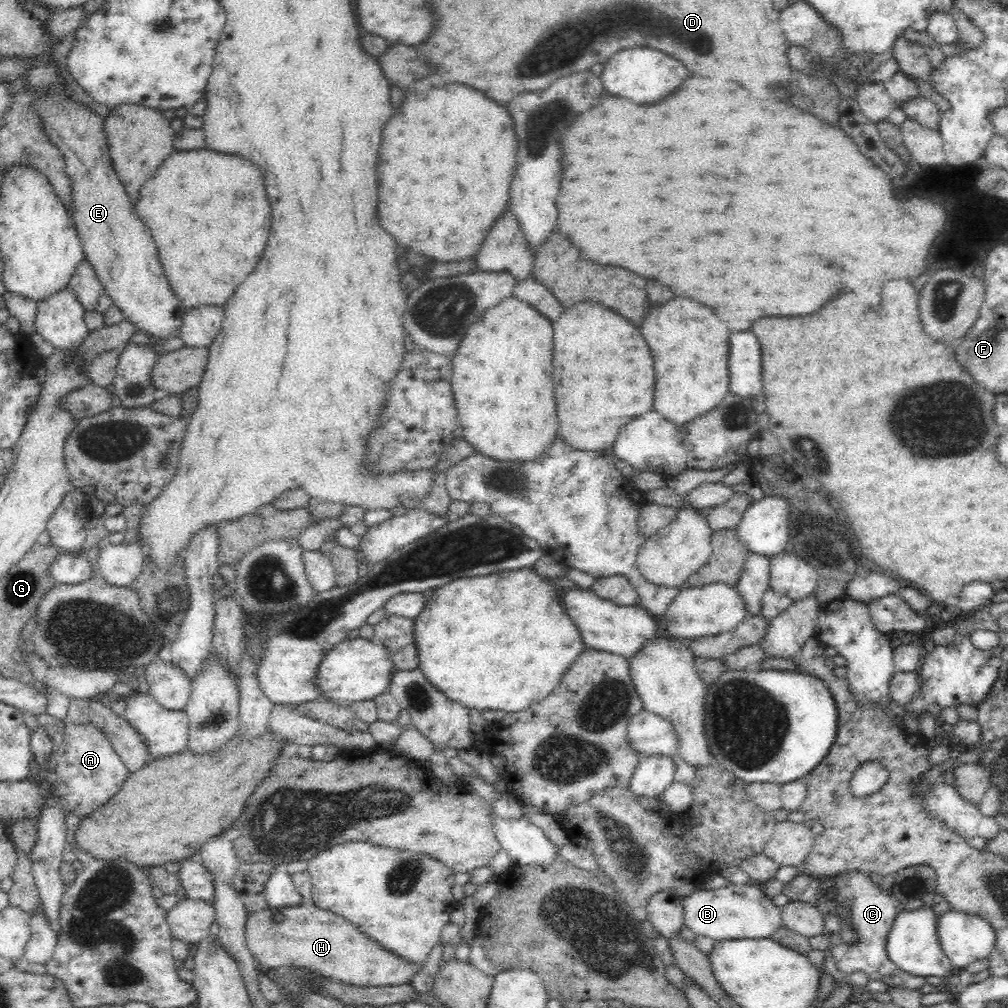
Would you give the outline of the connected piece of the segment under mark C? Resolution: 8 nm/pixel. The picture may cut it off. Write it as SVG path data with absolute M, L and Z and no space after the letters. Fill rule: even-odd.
M802 870L790 881L782 885L782 894L788 901L805 902L816 907L824 919L824 935L829 941L829 951L842 975L864 972L870 981L880 981L884 985L900 986L918 990L926 984L926 977L913 976L898 969L887 956L887 936L892 929L896 915L899 913L896 902L890 898L890 891L876 886L861 870L848 870L836 876L810 876ZM850 907L850 916L841 916L839 910ZM850 925L857 932L858 941L846 945L842 939L842 927Z

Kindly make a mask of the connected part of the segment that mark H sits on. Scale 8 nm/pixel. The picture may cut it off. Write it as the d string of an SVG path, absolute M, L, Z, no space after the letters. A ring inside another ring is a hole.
M313 902L266 907L251 913L245 940L252 957L264 971L298 968L316 978L336 979L353 986L395 986L408 983L419 968L392 954L359 932L344 917L318 908Z

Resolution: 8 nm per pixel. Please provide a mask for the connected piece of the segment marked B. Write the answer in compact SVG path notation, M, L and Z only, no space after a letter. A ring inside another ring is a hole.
M758 880L718 889L694 890L690 896L682 896L681 899L684 907L683 924L695 935L707 936L715 942L767 938L782 927L781 908L764 895L762 882Z

